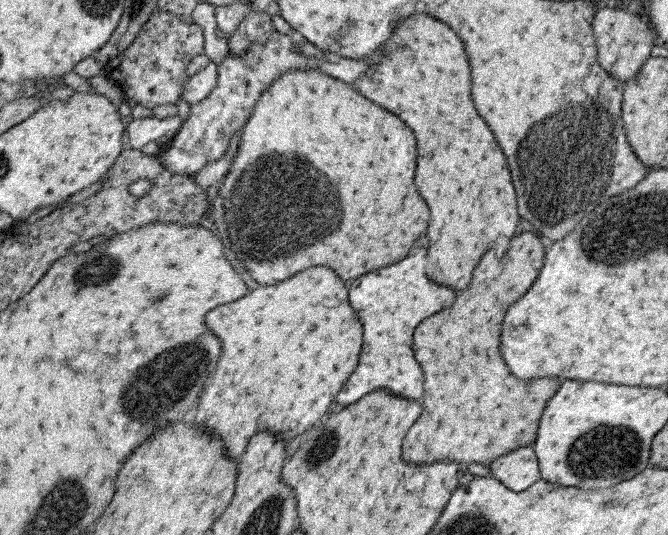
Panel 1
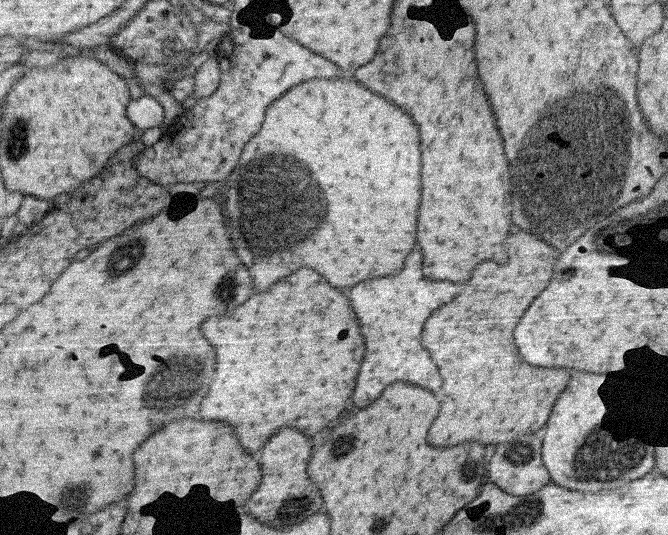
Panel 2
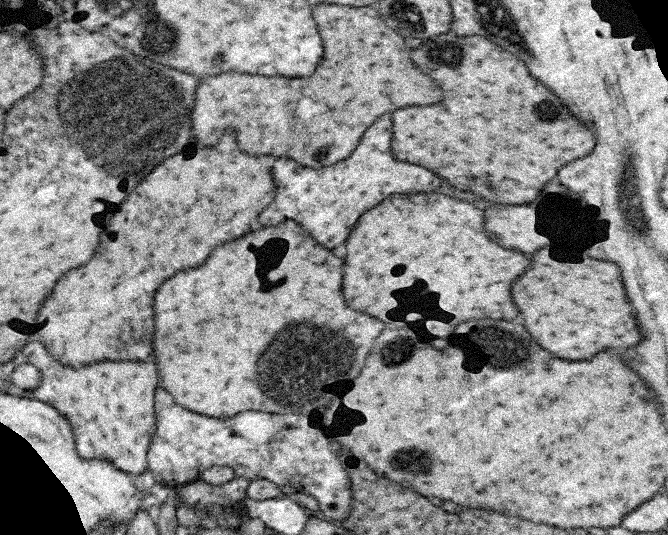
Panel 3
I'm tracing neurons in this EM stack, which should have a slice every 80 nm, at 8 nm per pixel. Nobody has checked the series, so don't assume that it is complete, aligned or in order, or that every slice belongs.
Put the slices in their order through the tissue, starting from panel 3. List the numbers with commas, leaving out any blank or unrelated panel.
3, 2, 1

